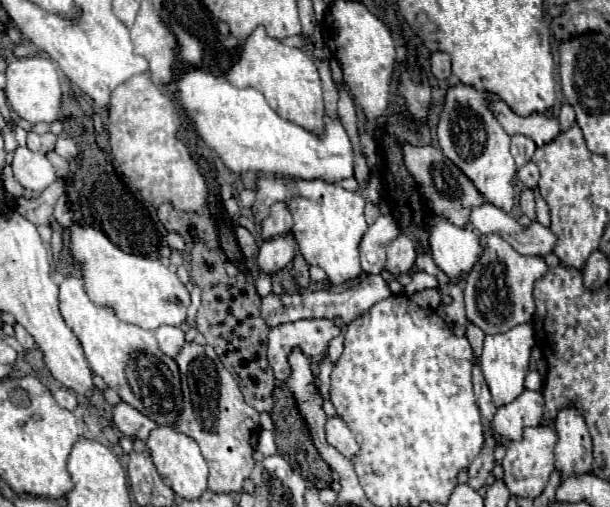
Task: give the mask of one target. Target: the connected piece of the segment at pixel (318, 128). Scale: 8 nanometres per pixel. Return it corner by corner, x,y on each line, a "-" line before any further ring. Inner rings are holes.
258,26
246,40
238,62
226,72
226,80
232,82
236,88
256,88
266,98
272,110
280,114
284,120
296,122
306,130
322,136
324,130
324,102
322,102
322,84
314,62
300,50
284,46
280,40
270,38
264,26

